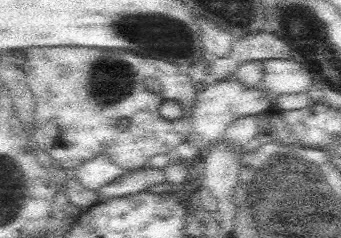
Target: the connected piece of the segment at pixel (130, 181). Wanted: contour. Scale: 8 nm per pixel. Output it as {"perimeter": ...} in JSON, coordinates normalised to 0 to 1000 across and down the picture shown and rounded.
{"perimeter":[[[434,697],[393,718],[364,714],[346,752],[287,790],[287,836],[305,845],[367,819],[393,819],[481,765],[487,765],[481,706]]]}

